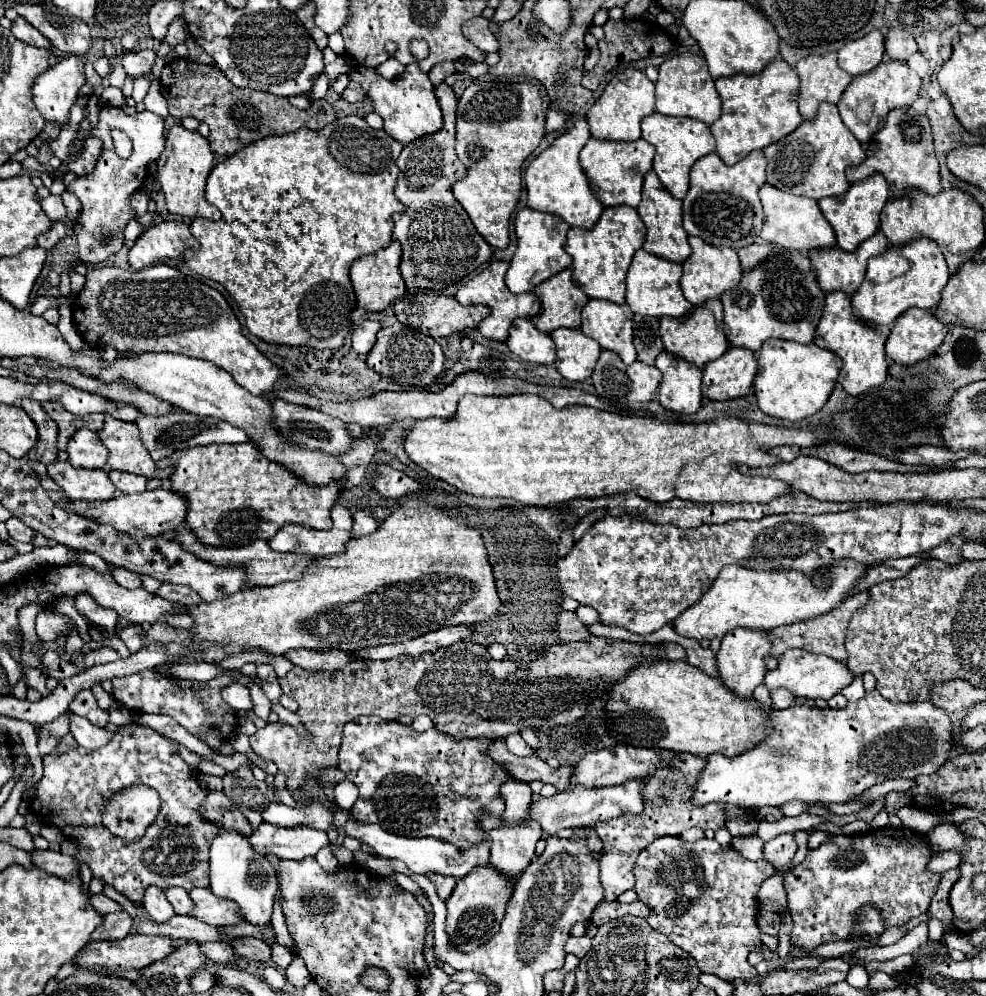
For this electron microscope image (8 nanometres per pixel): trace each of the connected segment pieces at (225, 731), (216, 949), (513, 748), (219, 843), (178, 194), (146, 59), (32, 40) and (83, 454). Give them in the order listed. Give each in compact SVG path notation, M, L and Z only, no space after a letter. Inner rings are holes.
M151 669L129 675L129 677L121 677L121 679L113 679L113 697L115 701L119 701L123 707L131 709L131 711L141 711L141 713L161 713L161 715L169 715L173 717L179 725L183 725L191 735L199 737L201 741L205 741L211 749L219 751L225 745L225 737L231 737L235 725L237 725L237 715L235 709L229 707L223 697L221 697L221 689L235 683L237 681L237 671L229 669L223 675L199 683L199 681L185 681L179 679L179 683L173 677L163 677L153 673Z
M215 941L215 943L199 943L199 949L201 949L201 953L207 957L207 959L211 959L211 961L215 961L215 963L223 963L223 965L227 965L227 963L233 963L233 951L231 951L231 945L229 943L223 943L223 941Z
M513 735L513 737L507 737L505 739L507 743L507 749L515 755L521 755L521 757L527 757L527 755L533 755L533 749L523 741L521 735Z
M221 831L219 837L215 837L211 845L211 891L217 897L231 899L239 905L241 917L255 925L255 927L269 927L271 915L273 915L273 903L277 893L277 877L273 865L261 857L259 853L253 853L249 849L247 837L241 837L239 833Z
M175 125L169 129L165 139L165 149L157 159L157 171L153 173L153 179L161 183L161 189L165 193L165 203L169 213L181 215L187 219L197 219L197 217L203 217L209 221L221 219L219 209L205 201L205 181L213 165L215 165L213 153L205 137L201 137L197 131L183 129L181 125Z
M131 51L131 53L125 53L123 55L123 69L127 73L127 77L131 79L137 79L137 77L143 77L145 73L151 71L155 63L155 51Z
M17 17L13 21L11 31L23 43L29 43L29 45L35 45L35 47L49 47L49 41L45 41L45 37L41 37L41 33L37 33L37 29L33 29L33 25L29 25L21 17Z
M85 427L73 433L67 445L67 453L69 453L69 463L73 467L83 467L83 469L105 467L107 457L109 457L109 451L105 449L97 433Z

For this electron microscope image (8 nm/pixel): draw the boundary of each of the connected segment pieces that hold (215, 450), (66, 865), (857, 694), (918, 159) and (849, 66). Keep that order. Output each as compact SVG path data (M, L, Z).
M239 443L239 445L207 445L207 447L191 447L191 449L183 449L183 451L177 451L173 455L173 475L171 475L171 491L173 493L181 493L181 497L185 497L185 501L189 503L187 505L187 525L189 529L197 535L197 539L203 543L203 545L211 545L211 547L245 547L249 543L253 543L255 539L265 539L269 541L281 527L289 525L289 523L295 523L295 525L305 525L305 527L311 527L311 529L331 529L331 507L337 503L337 497L339 497L339 485L341 481L337 483L329 483L325 487L309 487L307 483L303 483L299 477L295 477L289 469L285 469L283 465L275 463L275 461L269 461L263 453L259 453L255 449L253 443Z
M33 849L33 851L29 851L29 855L31 855L31 861L35 867L39 867L51 875L63 877L63 879L69 879L71 875L75 875L79 871L79 863L73 857L63 855L59 851Z
M855 677L853 683L851 683L849 687L845 687L841 693L845 695L847 701L857 701L857 699L861 699L861 697L865 695L865 689L863 689L863 681L861 681L861 677Z
M913 107L895 109L889 113L885 127L875 137L875 149L867 151L867 161L857 169L849 169L847 181L857 183L875 173L881 173L889 183L893 197L901 197L907 189L921 189L927 195L937 195L941 191L939 183L939 163L933 153L931 125L925 115L917 113Z
M875 29L865 37L849 41L849 45L839 49L839 67L855 77L875 69L883 61L883 55L883 33Z

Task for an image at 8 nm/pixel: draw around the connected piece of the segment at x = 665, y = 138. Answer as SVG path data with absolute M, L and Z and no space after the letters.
M653 113L641 121L641 137L655 147L653 171L661 179L663 187L677 199L683 199L687 195L691 165L697 159L715 151L715 141L709 131L709 125L687 117L669 117L669 115Z

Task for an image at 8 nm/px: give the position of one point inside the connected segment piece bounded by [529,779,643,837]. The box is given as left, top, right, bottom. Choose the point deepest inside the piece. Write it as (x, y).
(559, 814)

